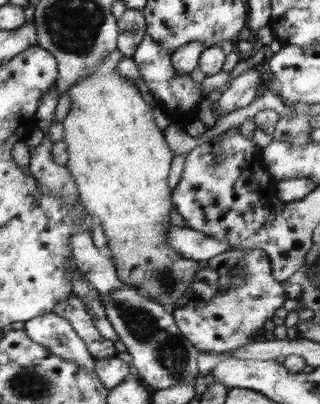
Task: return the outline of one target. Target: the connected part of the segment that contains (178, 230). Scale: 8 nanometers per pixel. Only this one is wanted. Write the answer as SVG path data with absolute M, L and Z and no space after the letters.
M171 225L165 244L179 252L181 256L196 260L209 260L214 256L231 250L227 240L215 240L202 232L189 227Z

